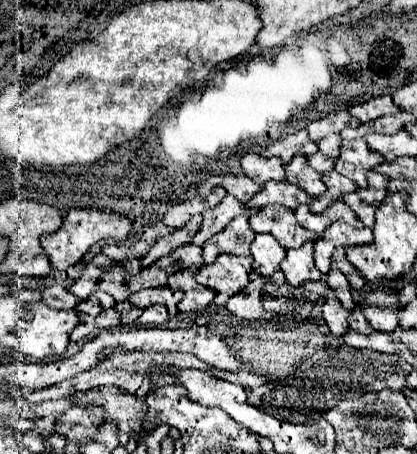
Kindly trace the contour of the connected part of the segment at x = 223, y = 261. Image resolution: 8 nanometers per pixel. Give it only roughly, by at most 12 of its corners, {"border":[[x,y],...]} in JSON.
{"border":[[220,254],[194,280],[226,304],[248,284],[252,256]]}

